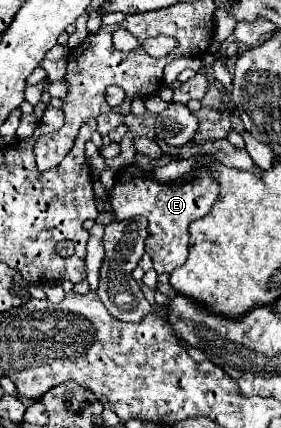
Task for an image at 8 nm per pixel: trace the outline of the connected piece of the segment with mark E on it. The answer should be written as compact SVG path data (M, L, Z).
M131 163L117 171L115 185L109 191L109 199L113 205L115 221L143 216L149 219L149 237L145 239L145 251L153 259L153 269L157 273L171 273L173 269L181 267L187 261L187 247L189 247L189 233L187 227L191 221L209 213L211 205L219 197L219 181L211 175L209 169L191 169L183 177L163 183L155 179L153 171L145 171L139 165Z

